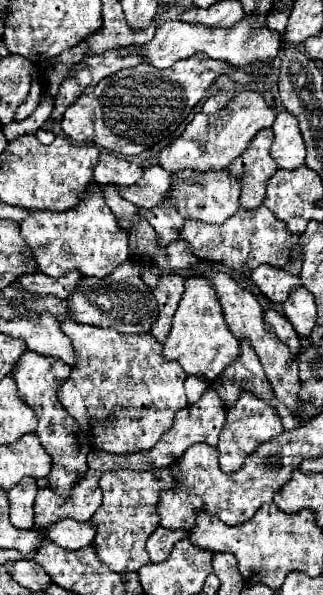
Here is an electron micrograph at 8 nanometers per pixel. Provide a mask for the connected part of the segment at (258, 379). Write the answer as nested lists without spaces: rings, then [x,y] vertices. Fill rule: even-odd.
[[[241,341],[241,357],[233,365],[229,365],[229,369],[225,369],[225,373],[217,381],[213,381],[211,387],[223,399],[225,407],[231,407],[239,399],[241,391],[251,391],[255,397],[261,397],[269,407],[277,411],[285,431],[299,427],[295,413],[277,401],[273,387],[265,377],[265,371],[261,369],[261,363],[257,361],[253,349],[245,345],[245,341]]]

